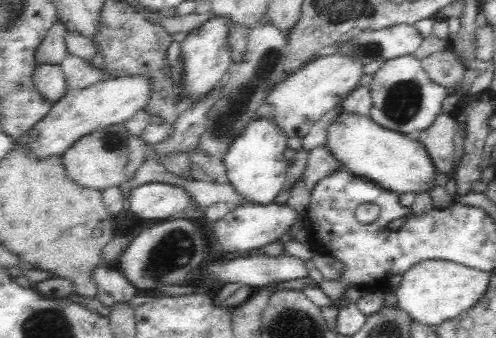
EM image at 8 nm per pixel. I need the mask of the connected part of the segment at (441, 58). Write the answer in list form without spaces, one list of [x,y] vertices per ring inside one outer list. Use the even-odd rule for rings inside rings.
[[[452,50],[433,53],[422,59],[421,63],[430,79],[448,92],[457,88],[466,70],[464,63],[456,59]]]

